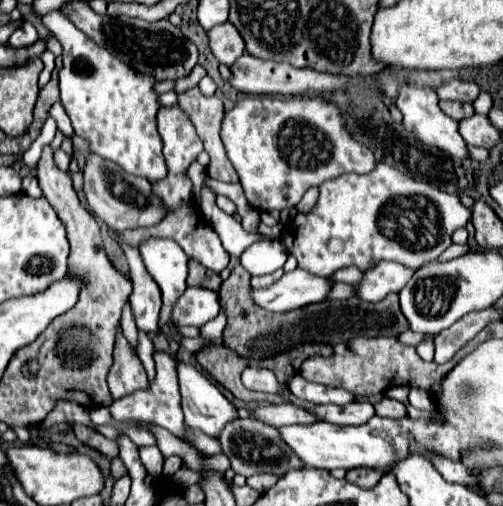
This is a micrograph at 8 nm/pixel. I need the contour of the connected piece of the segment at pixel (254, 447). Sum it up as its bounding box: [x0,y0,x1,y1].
[218,418,304,478]

